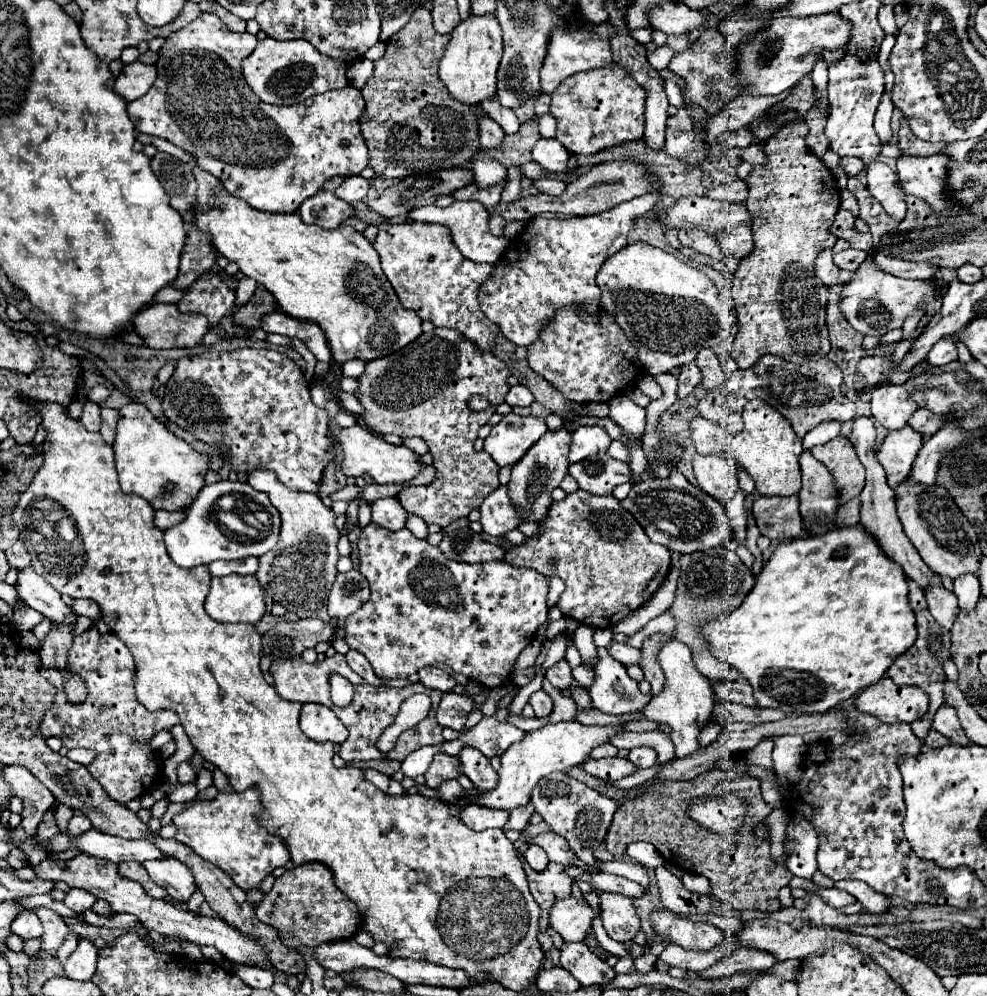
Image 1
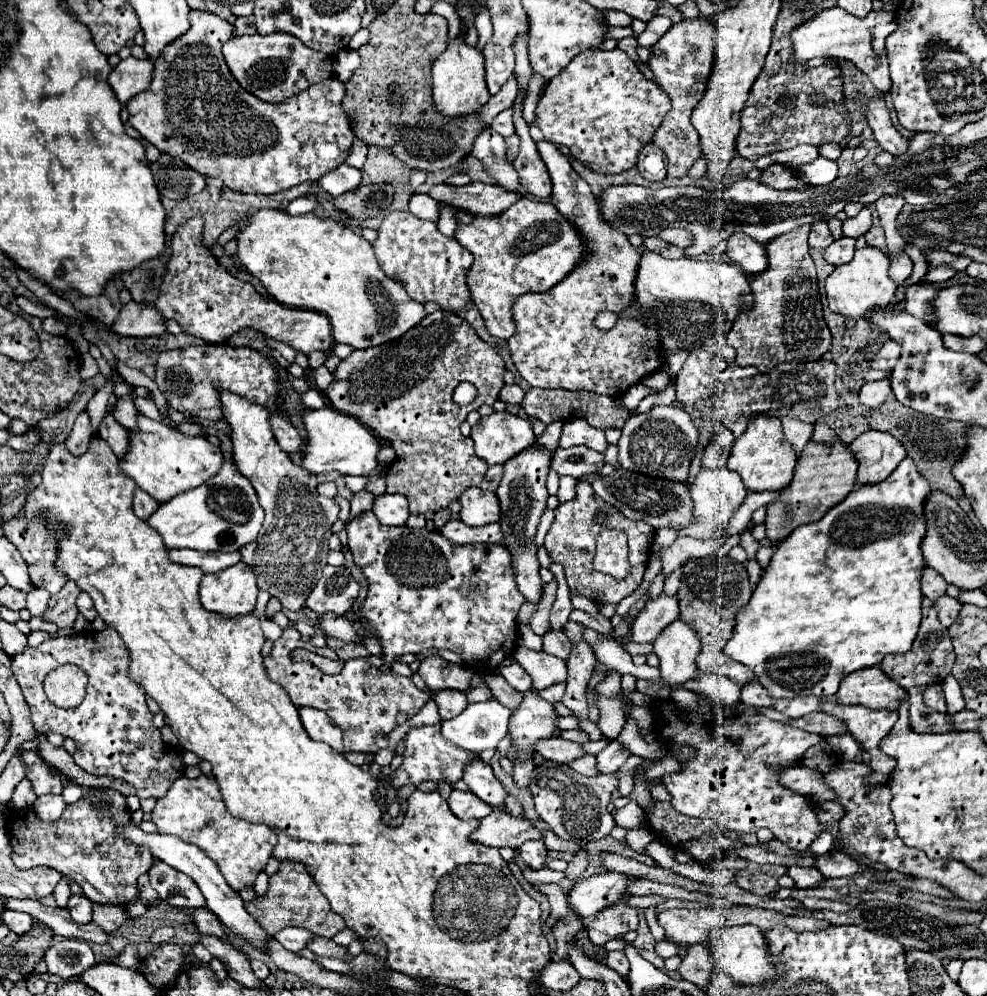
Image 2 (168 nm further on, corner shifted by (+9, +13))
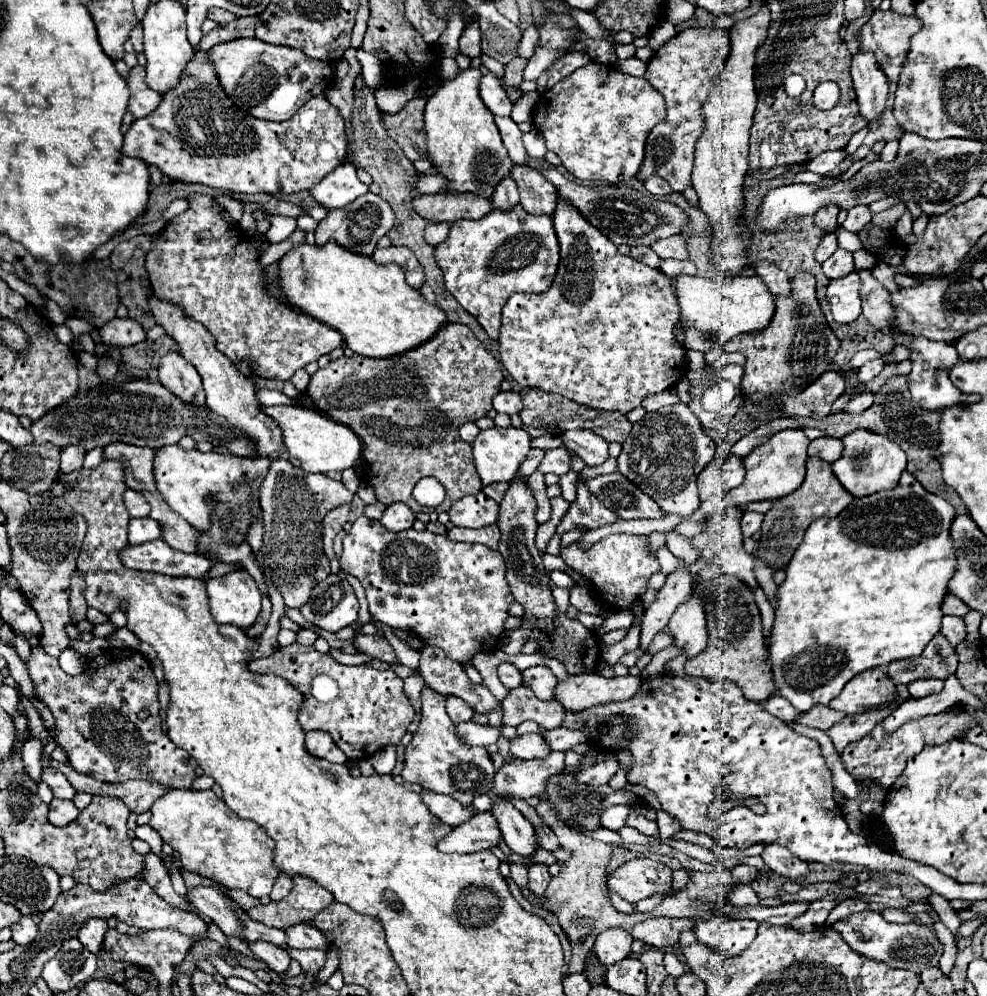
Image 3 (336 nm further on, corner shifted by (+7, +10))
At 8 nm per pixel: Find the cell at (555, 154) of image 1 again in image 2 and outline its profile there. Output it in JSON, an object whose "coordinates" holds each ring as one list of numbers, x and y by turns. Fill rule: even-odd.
{"coordinates":[[548,140,536,142,536,146,552,178,552,204,580,228,588,242,590,258,552,290,542,294,528,292,514,302,516,334,508,340,512,362,530,386,622,396,664,362,658,332,622,314,634,294,632,284,640,250,634,248,622,232,602,220,600,206,590,186,574,172,570,160],[604,310,618,314,610,330,594,326,594,318]]}

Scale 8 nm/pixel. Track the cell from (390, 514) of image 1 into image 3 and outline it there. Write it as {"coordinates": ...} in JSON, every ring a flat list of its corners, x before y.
{"coordinates":[[394,503,394,505,388,505,384,515,382,515,382,525,390,531,404,531,404,529,410,529,412,523,414,523,414,513,408,505,404,503]]}

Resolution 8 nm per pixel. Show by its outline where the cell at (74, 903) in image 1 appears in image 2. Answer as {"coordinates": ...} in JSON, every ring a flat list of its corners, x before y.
{"coordinates":[[70,896,68,912,78,924,92,922,92,902,86,896]]}

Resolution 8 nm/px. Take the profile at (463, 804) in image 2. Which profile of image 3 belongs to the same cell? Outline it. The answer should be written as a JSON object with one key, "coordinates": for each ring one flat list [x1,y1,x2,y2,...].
{"coordinates":[[422,791,420,793,424,805,430,809,430,813,434,817,438,817,440,821,444,821,446,825,460,825,464,823,470,815,474,815,476,811,470,807,470,809,464,809,456,799,448,797,448,795,438,795,438,793,432,793,432,791]]}

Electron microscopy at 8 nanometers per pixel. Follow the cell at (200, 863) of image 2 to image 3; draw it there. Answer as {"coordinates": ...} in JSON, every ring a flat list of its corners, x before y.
{"coordinates":[[256,941,256,943,250,943,248,947,256,957,260,957,266,965,270,965,272,971,276,971,276,973,286,973,288,971,290,957,284,953,284,949,280,949,276,945,270,945,266,941]]}

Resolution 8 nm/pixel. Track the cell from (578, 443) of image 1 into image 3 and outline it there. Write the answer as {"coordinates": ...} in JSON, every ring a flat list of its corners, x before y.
{"coordinates":[[564,431,560,439,568,449,574,449,586,465,602,465,608,459,608,443,594,431]]}

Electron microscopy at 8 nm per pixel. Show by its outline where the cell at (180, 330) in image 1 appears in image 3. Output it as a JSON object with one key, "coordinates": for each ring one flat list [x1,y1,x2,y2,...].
{"coordinates":[[112,319,100,329,100,339,104,345,112,347,130,347,146,339,144,329,140,323,132,319]]}

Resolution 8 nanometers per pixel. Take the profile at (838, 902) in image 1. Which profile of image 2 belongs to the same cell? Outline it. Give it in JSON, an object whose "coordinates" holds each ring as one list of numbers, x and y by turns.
{"coordinates":[[790,866,790,878,796,882,798,888,816,888,826,880,818,868,802,866]]}

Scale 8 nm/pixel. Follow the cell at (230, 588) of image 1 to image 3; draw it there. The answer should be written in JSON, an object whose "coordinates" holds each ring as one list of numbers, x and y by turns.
{"coordinates":[[244,569,208,579,206,589,216,623,230,623,240,629,254,625,260,613,262,595,254,579]]}

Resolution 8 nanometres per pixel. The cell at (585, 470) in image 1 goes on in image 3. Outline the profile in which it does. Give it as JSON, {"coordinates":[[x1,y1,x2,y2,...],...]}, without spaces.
{"coordinates":[[548,449,544,451,544,457,538,467,540,473,554,473,564,475,570,471,570,455,566,449]]}

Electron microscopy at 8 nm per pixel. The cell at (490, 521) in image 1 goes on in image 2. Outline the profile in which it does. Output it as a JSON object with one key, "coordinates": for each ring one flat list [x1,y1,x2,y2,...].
{"coordinates":[[470,488,460,496,462,510,460,520,468,526,486,526,498,522,502,510,494,492,486,492,482,488]]}

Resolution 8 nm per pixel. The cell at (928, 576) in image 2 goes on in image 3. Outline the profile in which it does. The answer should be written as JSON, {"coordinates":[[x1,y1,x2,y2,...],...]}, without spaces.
{"coordinates":[[946,595,944,605,942,605,944,615,956,615,956,617,966,617,968,607,956,597,956,595]]}

